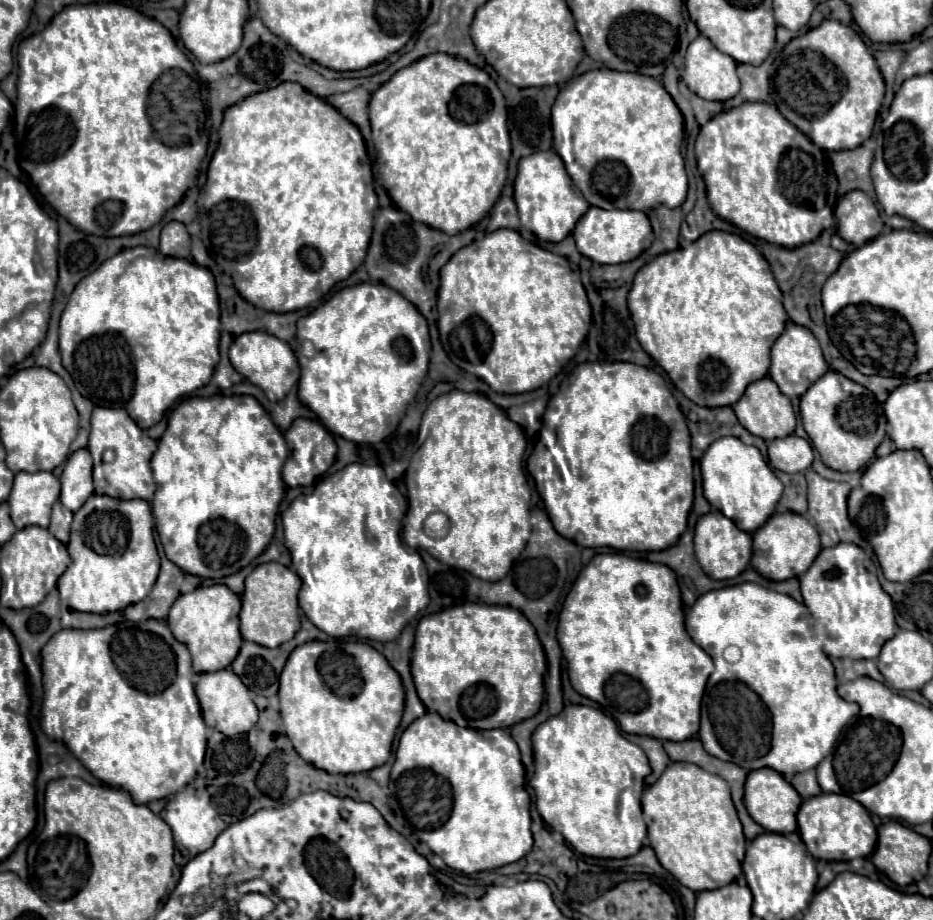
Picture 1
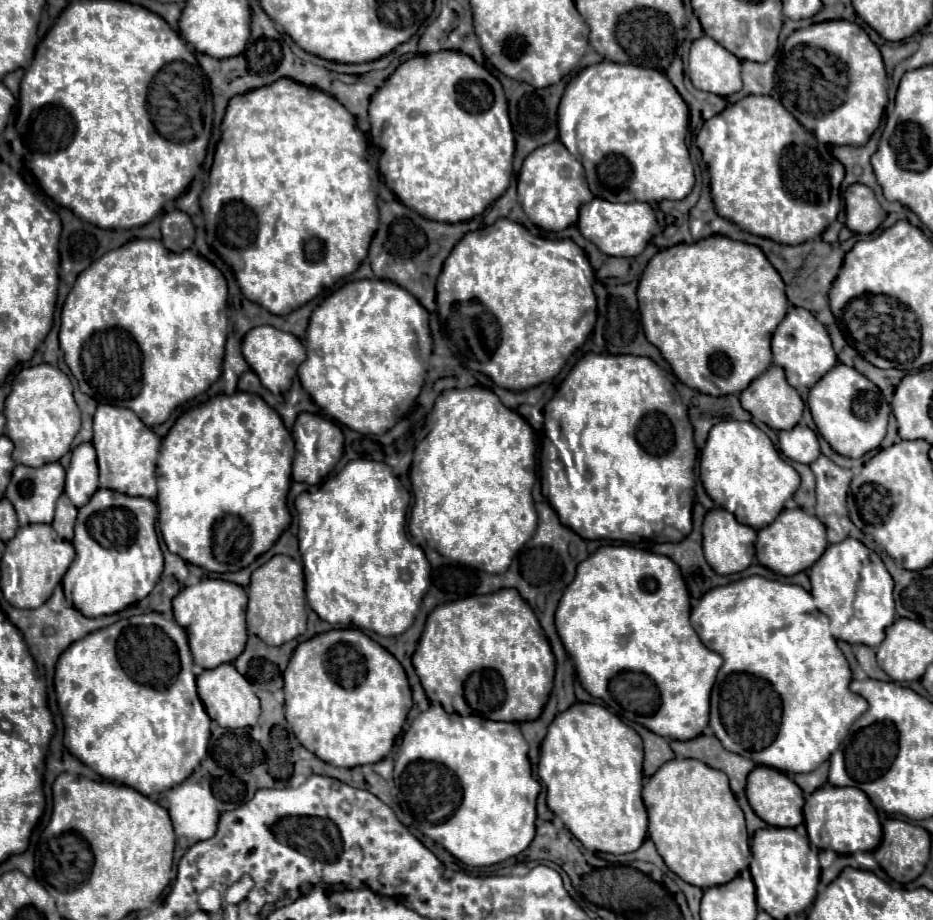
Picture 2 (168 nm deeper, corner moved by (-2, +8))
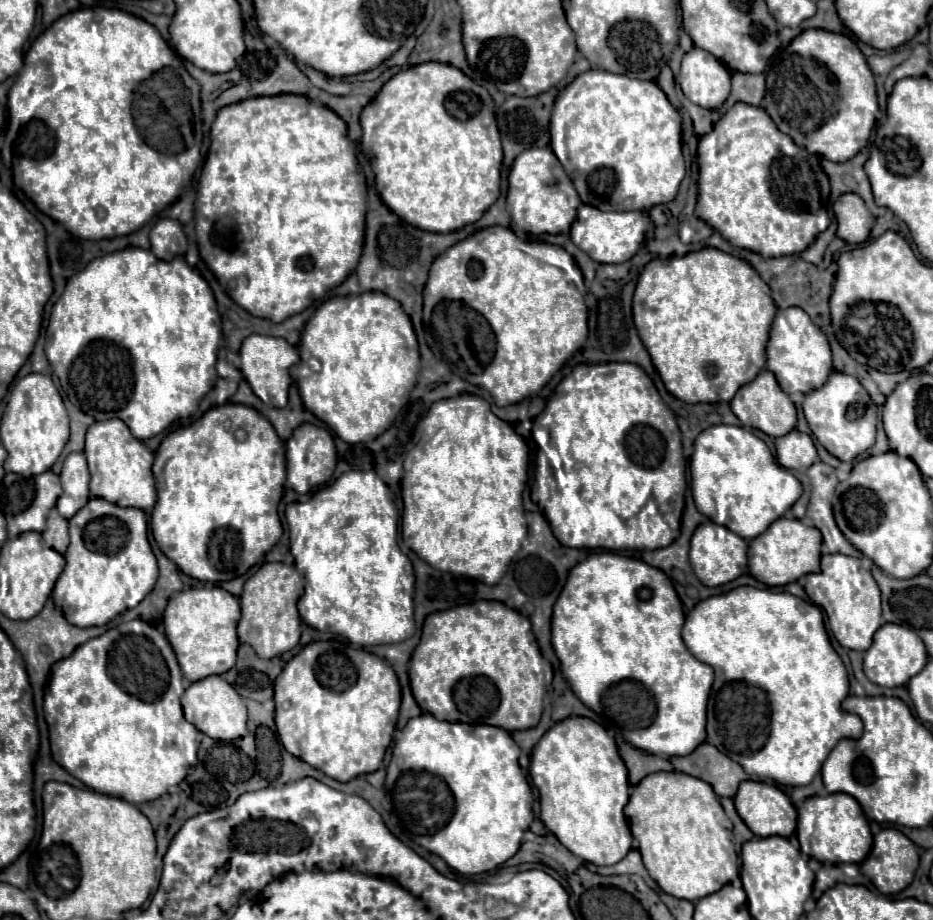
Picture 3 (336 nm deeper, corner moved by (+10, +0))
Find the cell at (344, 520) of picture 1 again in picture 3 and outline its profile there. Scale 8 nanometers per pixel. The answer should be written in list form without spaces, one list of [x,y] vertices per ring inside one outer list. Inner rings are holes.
[[[374,470],[344,472],[330,486],[314,492],[308,502],[288,504],[286,522],[294,566],[304,576],[304,594],[298,600],[298,612],[304,622],[320,632],[340,634],[358,646],[394,644],[414,634],[414,570],[408,556],[398,548],[396,504]]]

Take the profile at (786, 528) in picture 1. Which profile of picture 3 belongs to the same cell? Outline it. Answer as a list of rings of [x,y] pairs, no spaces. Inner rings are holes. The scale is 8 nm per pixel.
[[[778,518],[768,530],[756,536],[748,546],[748,570],[766,586],[784,586],[796,582],[800,576],[818,570],[822,534],[816,528],[804,526],[796,518]]]

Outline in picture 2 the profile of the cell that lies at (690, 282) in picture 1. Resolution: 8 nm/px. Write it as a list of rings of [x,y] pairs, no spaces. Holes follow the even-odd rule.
[[[712,236],[690,246],[676,244],[654,254],[638,284],[638,304],[648,342],[662,352],[684,384],[712,396],[742,392],[770,366],[770,338],[788,310],[784,282],[764,252],[724,236]]]

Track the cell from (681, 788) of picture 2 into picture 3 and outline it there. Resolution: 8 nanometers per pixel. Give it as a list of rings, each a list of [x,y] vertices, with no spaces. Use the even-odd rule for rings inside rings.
[[[654,772],[632,788],[624,814],[648,874],[664,892],[696,902],[738,878],[732,822],[708,782],[682,772]]]

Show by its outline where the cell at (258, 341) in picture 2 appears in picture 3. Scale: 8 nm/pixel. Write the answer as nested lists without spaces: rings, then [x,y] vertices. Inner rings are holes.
[[[250,334],[242,346],[240,346],[240,370],[244,378],[248,380],[250,388],[254,394],[272,408],[284,408],[288,402],[288,388],[292,384],[290,378],[290,368],[298,364],[298,350],[290,346],[282,338],[272,338],[272,336],[262,336],[262,334]]]

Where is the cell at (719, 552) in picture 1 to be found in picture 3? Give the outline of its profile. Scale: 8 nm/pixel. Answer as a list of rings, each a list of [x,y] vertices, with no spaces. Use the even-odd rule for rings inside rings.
[[[708,522],[708,524],[700,524],[694,530],[694,536],[690,542],[690,562],[702,584],[720,586],[720,584],[732,582],[746,570],[746,550],[748,550],[746,540],[742,540],[740,536],[736,536],[734,532],[730,532],[720,524]]]

